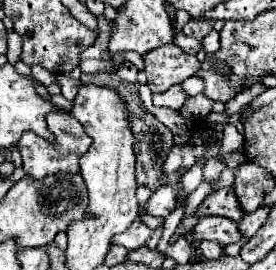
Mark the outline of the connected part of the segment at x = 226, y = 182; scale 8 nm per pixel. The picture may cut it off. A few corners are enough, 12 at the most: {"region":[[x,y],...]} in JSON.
{"region":[[237,167],[226,168],[212,184],[213,190],[231,188]]}

